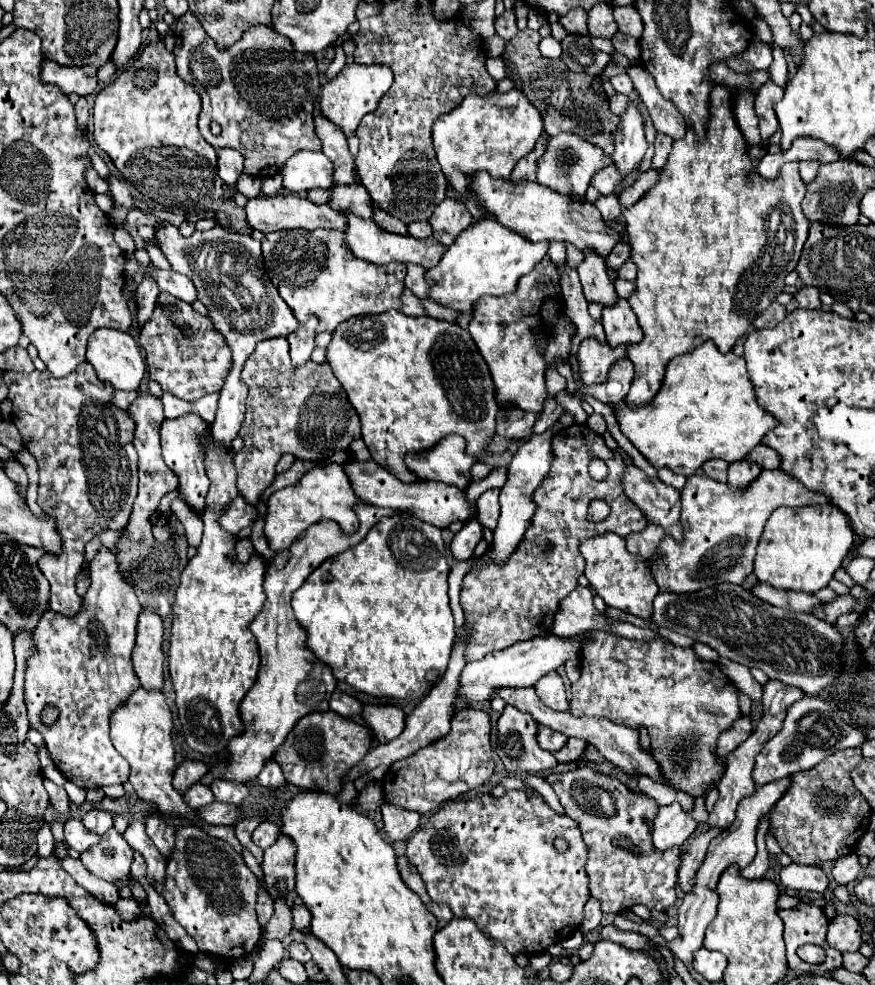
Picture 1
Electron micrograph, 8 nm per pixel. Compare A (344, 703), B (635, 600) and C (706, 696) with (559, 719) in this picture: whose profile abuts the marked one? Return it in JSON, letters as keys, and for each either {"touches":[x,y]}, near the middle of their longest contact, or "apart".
{"A":"apart","B":"apart","C":{"touches":[604,718]}}

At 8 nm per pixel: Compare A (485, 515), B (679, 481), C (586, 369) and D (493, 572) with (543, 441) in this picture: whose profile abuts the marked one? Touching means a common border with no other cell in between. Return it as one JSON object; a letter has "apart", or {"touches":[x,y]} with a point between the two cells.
{"A":{"touches":[499,510]},"B":"apart","C":"apart","D":{"touches":[535,508]}}

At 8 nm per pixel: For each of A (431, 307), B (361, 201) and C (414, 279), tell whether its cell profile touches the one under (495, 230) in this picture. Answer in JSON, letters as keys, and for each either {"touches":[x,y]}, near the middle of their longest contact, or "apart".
{"A":{"touches":[445,306]},"B":"apart","C":{"touches":[430,285]}}

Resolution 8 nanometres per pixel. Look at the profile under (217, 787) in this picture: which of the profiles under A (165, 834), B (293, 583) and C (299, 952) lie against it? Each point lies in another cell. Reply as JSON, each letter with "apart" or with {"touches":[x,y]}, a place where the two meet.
{"A":"apart","B":{"touches":[228,779]},"C":"apart"}

